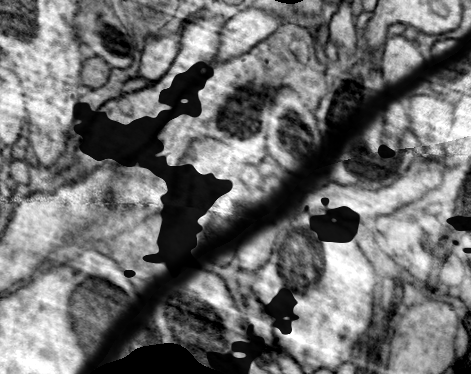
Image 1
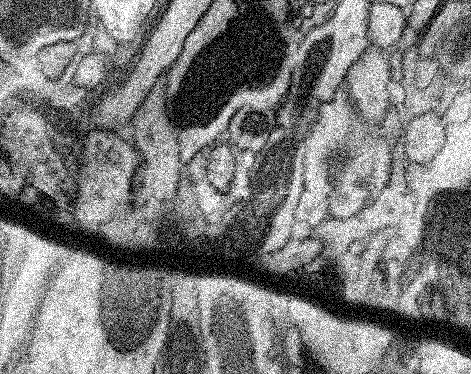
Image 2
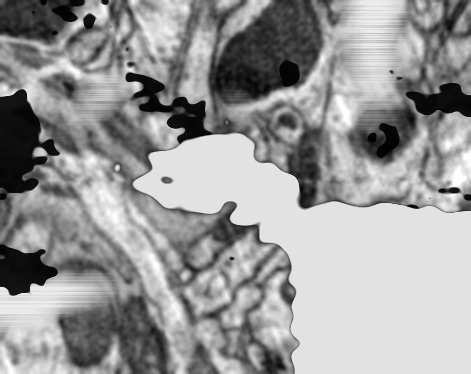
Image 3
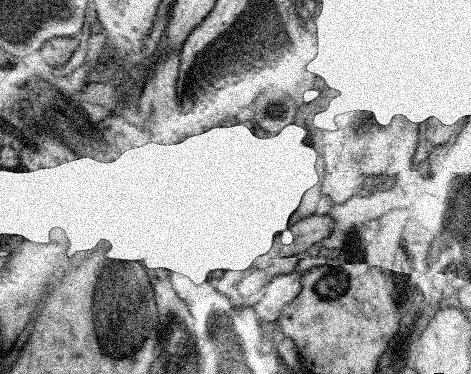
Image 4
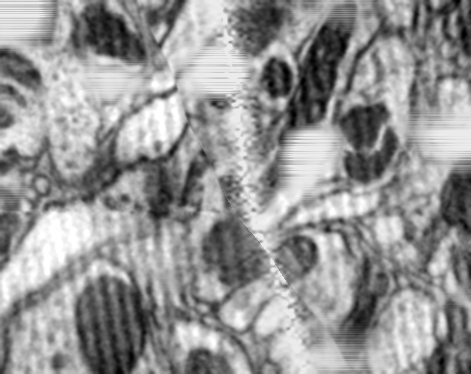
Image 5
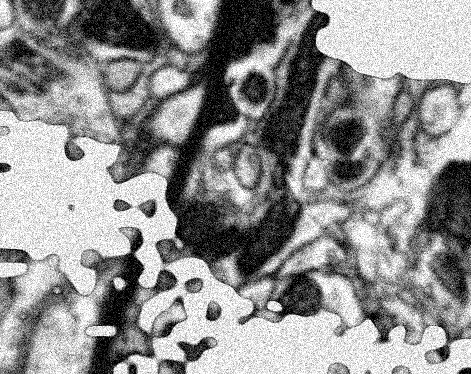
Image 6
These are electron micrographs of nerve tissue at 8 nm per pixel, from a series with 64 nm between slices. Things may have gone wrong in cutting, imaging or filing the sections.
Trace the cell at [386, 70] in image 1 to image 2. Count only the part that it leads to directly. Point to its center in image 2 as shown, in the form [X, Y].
[386, 21]

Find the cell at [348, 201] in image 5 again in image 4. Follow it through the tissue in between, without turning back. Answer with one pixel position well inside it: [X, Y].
[313, 230]

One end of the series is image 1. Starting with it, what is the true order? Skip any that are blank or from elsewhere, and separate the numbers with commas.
1, 5, 6, 2, 4, 3

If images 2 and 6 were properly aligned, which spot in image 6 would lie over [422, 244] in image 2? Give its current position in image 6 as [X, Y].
[428, 216]

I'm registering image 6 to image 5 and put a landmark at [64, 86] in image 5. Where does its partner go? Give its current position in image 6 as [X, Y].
[77, 77]

